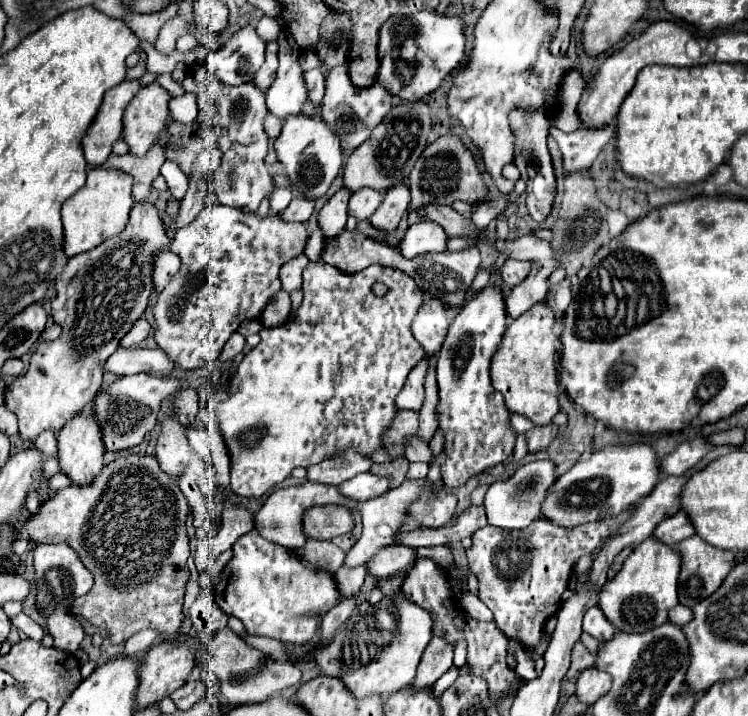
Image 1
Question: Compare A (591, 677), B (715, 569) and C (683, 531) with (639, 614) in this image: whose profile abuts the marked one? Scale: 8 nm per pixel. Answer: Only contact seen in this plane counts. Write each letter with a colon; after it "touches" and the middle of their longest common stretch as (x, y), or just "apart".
A: apart
B: touches (678, 572)
C: touches (662, 541)

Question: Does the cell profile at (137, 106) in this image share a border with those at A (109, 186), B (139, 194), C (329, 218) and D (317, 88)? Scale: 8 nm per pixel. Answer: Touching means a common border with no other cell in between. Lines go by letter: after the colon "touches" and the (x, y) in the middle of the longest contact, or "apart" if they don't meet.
A: apart
B: touches (145, 152)
C: apart
D: apart

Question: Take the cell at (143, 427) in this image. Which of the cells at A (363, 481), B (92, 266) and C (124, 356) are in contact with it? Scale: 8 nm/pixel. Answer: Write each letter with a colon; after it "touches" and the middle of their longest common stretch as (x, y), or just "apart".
A: apart
B: touches (93, 398)
C: touches (148, 373)

